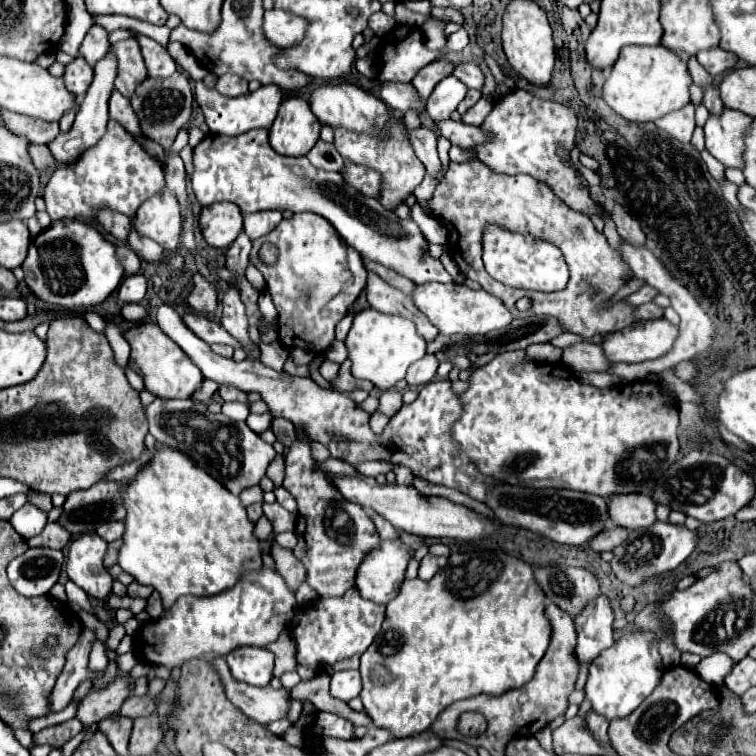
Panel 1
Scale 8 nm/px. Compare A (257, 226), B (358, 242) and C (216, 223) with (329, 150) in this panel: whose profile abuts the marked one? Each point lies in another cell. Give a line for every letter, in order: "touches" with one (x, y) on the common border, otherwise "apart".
A: apart
B: touches (319, 167)
C: apart

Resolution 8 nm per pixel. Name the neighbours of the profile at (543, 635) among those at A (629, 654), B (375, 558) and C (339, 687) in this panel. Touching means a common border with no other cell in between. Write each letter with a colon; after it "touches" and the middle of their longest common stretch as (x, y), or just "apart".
A: apart
B: touches (397, 593)
C: touches (360, 681)

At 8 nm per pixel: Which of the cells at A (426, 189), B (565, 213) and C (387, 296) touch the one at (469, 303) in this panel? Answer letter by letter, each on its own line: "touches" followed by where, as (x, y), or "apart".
A: apart
B: touches (500, 299)
C: touches (423, 314)

